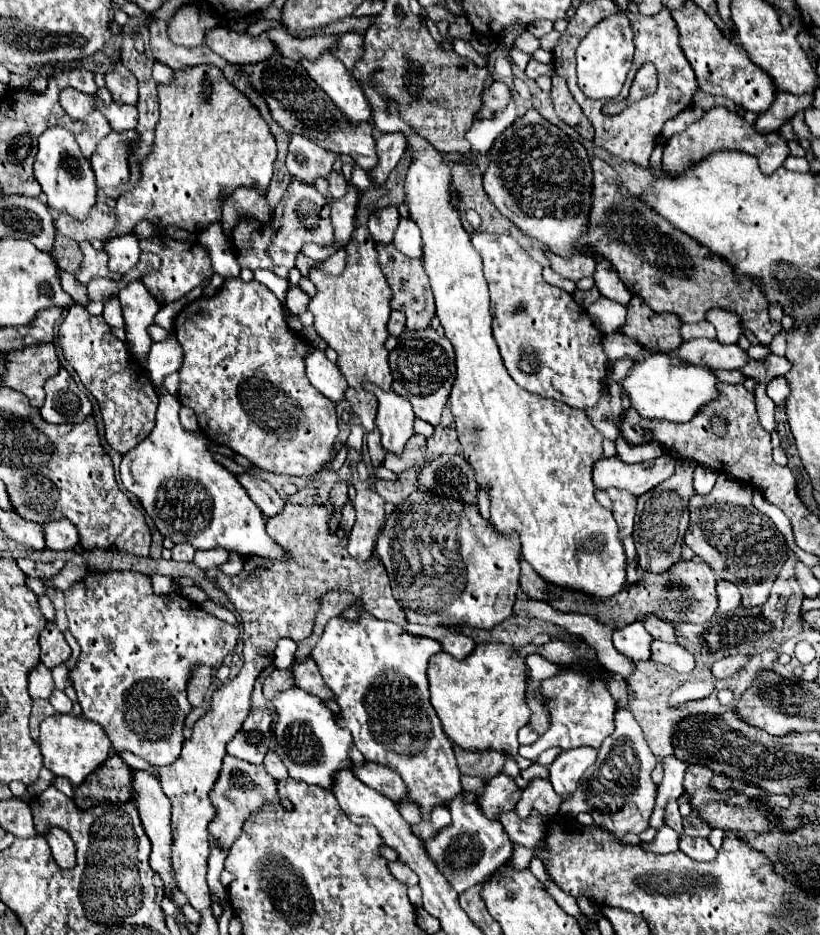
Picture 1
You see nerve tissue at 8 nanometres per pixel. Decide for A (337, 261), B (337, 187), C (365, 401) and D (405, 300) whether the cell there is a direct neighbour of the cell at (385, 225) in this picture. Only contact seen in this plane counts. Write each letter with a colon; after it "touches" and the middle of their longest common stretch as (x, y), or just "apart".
A: apart
B: apart
C: touches (370, 234)
D: touches (383, 243)

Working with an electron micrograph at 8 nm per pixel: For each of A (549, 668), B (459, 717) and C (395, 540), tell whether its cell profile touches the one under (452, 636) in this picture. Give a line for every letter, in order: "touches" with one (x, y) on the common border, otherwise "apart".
A: apart
B: touches (460, 659)
C: touches (429, 626)

